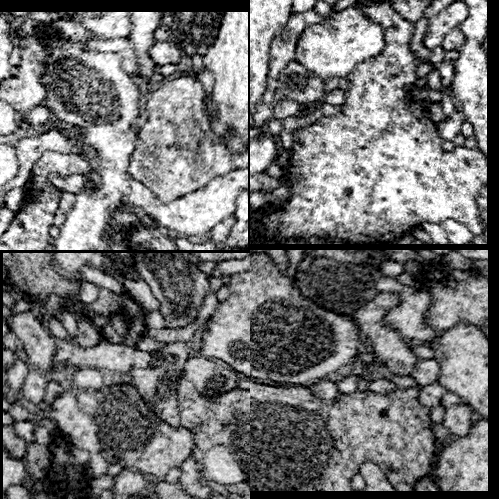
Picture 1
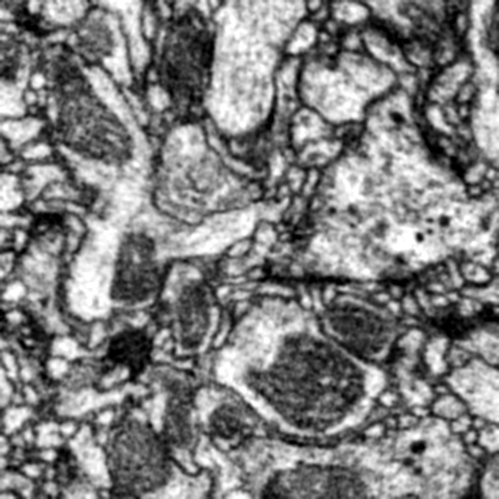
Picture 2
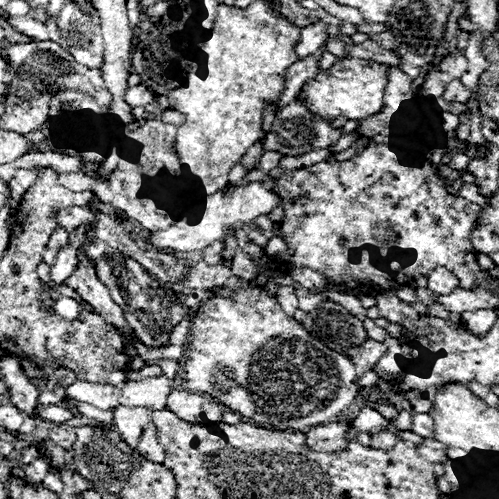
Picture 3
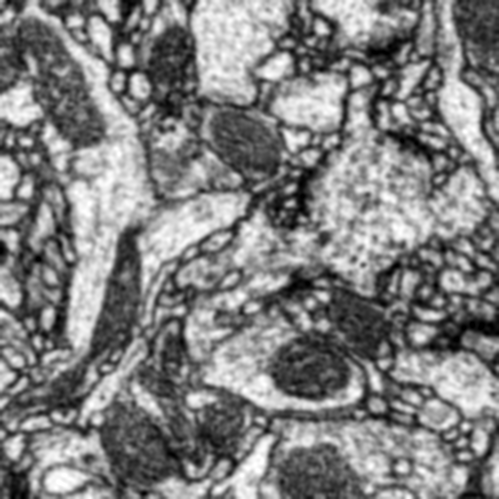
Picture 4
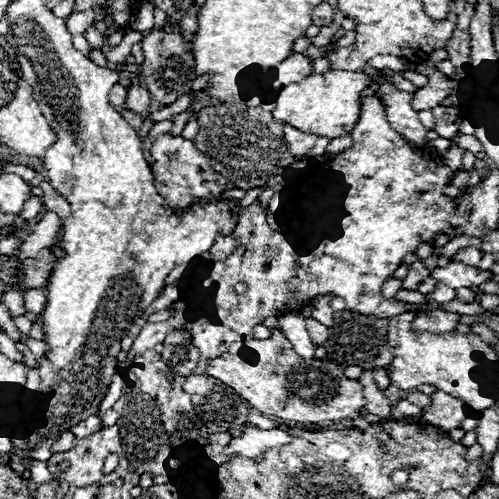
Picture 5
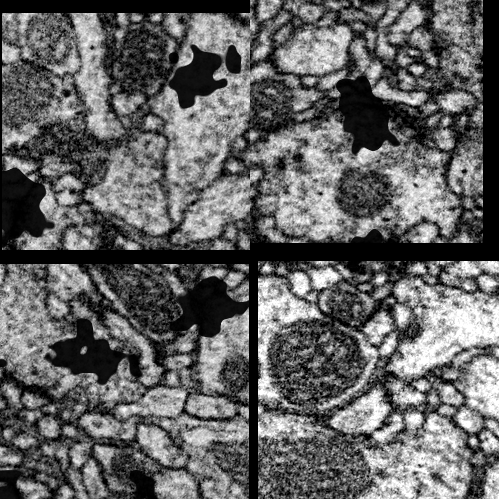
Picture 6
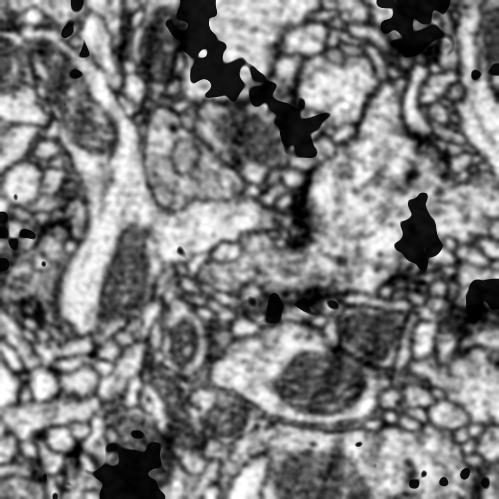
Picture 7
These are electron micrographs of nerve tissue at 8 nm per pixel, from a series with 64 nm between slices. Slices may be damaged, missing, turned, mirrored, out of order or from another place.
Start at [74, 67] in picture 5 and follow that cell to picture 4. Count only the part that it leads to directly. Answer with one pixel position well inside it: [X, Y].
[119, 244]

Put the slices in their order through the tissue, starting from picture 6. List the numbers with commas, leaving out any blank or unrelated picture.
6, 3, 1, 2, 7, 4, 5

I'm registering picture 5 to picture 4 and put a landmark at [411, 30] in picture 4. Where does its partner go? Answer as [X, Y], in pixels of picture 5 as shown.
[445, 39]

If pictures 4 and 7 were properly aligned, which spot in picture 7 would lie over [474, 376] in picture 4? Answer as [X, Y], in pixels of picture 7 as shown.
[482, 373]

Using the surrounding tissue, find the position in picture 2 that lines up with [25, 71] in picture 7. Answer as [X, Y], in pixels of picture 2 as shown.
[22, 65]

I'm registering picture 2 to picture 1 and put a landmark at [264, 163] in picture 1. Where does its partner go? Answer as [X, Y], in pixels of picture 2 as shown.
[286, 209]

